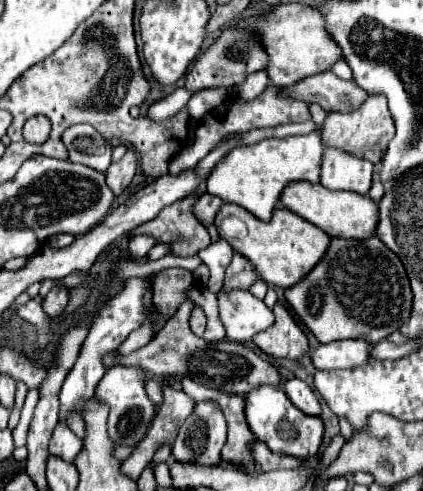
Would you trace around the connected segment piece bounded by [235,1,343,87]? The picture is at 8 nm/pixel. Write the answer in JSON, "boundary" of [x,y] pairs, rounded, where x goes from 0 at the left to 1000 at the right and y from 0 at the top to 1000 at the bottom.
{"boundary":[[[702,2],[683,10],[660,10],[636,31],[565,43],[556,55],[593,55],[617,67],[622,92],[636,108],[636,161],[660,177],[688,177],[712,161],[726,161],[759,145],[778,145],[801,120],[811,120],[801,92],[792,88],[792,79],[783,79],[768,55],[768,35],[740,10],[716,10]]]}

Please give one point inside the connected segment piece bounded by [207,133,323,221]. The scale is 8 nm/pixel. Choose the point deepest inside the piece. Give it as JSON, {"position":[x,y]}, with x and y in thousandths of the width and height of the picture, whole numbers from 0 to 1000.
{"position":[598,360]}

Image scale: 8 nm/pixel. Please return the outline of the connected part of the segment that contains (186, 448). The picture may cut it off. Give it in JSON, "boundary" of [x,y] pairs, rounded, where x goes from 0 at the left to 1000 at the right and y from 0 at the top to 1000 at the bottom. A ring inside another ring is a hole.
{"boundary":[[[470,821],[452,853],[423,874],[404,910],[404,935],[418,943],[518,947],[532,894],[537,870],[518,829],[508,821]]]}

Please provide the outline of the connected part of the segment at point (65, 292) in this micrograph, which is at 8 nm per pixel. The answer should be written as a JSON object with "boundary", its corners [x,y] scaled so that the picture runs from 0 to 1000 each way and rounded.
{"boundary":[[[130,580],[116,601],[102,609],[102,629],[116,646],[135,646],[163,617],[163,589],[154,580]]]}

